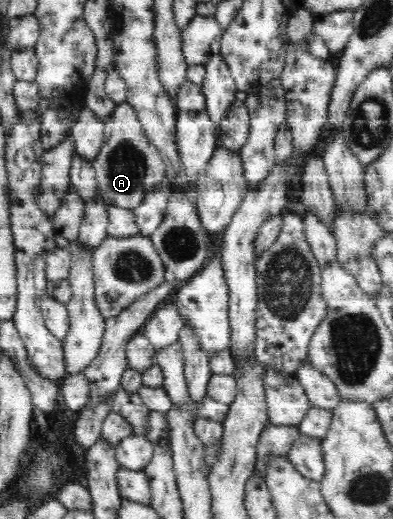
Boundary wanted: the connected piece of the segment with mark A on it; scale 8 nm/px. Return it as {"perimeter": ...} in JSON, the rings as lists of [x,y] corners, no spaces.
{"perimeter":[[[127,102],[118,103],[114,111],[104,117],[105,144],[91,160],[100,197],[107,205],[121,209],[136,209],[144,203],[160,181],[167,177],[167,167],[152,142],[143,134],[142,124],[134,108]]]}

